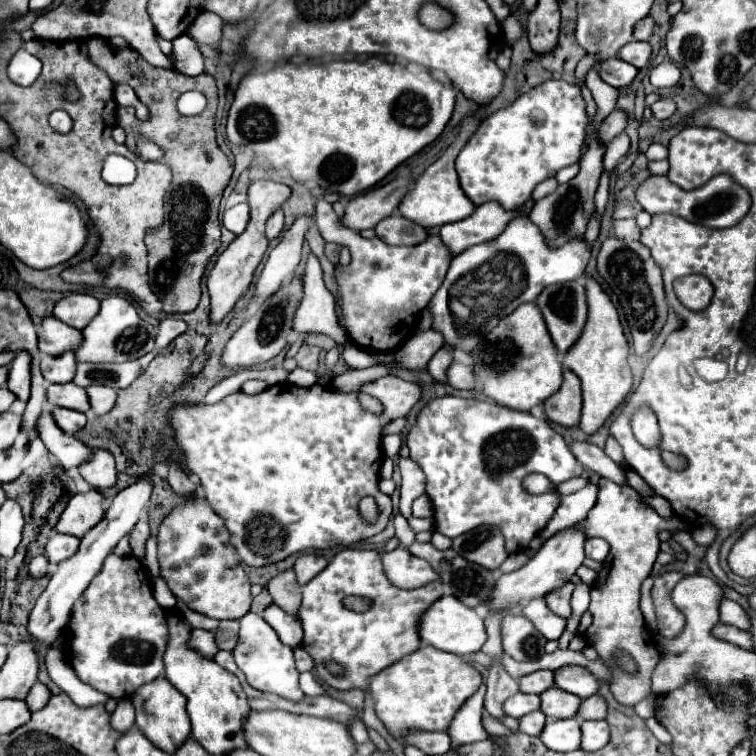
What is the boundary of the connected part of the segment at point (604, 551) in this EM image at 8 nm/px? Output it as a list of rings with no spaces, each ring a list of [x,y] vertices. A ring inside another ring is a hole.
[[[588,539],[584,545],[586,557],[594,559],[594,561],[604,561],[604,557],[608,555],[608,543],[604,543],[604,539]]]

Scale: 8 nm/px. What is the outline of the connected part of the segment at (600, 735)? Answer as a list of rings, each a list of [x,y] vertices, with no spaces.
[[[584,721],[582,723],[582,749],[602,749],[610,739],[610,727],[606,721]]]

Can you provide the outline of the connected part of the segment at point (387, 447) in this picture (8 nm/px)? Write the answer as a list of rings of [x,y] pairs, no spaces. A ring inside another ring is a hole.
[[[388,435],[388,437],[384,437],[384,453],[386,453],[386,457],[398,455],[400,445],[402,445],[402,437],[400,435]]]

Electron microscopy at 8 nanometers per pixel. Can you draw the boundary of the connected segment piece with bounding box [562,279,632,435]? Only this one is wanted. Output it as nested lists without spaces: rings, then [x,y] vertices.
[[[586,279],[586,297],[588,297],[588,321],[584,333],[576,341],[576,345],[564,355],[562,363],[570,371],[574,371],[582,381],[584,407],[582,407],[580,429],[586,435],[592,435],[606,423],[606,419],[630,393],[632,369],[628,365],[628,341],[622,333],[622,325],[610,297],[602,291],[602,287],[594,279]]]

